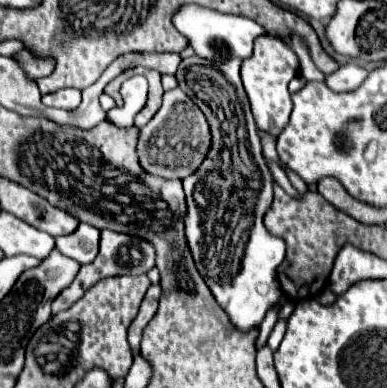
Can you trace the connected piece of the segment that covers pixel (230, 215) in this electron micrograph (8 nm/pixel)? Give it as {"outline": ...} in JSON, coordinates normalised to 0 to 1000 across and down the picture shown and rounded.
{"outline":[[[499,142],[463,162],[452,198],[463,209],[468,235],[488,245],[530,291],[550,348],[550,374],[535,410],[494,456],[473,466],[473,487],[483,503],[483,626],[494,637],[504,683],[535,740],[545,745],[561,786],[571,786],[571,796],[587,807],[607,848],[638,858],[643,848],[659,848],[680,827],[685,807],[705,796],[731,765],[716,724],[716,688],[736,668],[736,621],[726,611],[700,606],[680,580],[680,554],[705,518],[705,456],[674,394],[664,317],[654,312],[643,255],[618,198],[618,168],[618,152],[597,152],[587,162],[550,162]]]}

